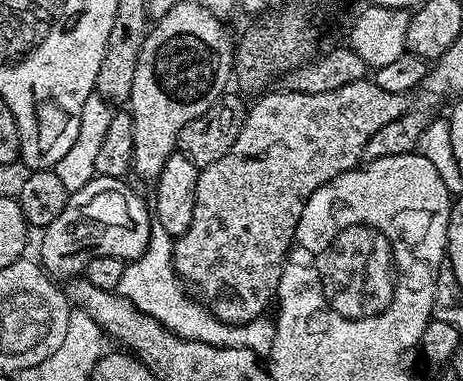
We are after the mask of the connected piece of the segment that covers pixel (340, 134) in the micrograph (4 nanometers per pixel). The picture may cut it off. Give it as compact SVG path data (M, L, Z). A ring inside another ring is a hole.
M368 77L362 81L354 81L350 85L342 85L342 89L334 89L330 93L298 93L283 89L271 91L261 94L257 98L261 99L256 104L253 102L249 106L248 119L242 125L242 133L238 133L238 141L234 141L234 145L230 145L230 153L226 153L226 157L218 157L218 161L206 165L201 170L196 182L194 221L190 221L190 229L186 229L186 233L182 233L172 244L172 260L174 269L180 275L180 280L191 288L195 298L199 299L214 317L218 317L224 323L249 323L261 318L267 312L264 310L268 306L270 306L269 308L273 306L276 290L282 281L284 262L288 259L288 252L292 249L292 240L296 238L298 221L302 217L302 209L308 198L318 188L325 187L330 181L334 181L334 177L353 170L364 159L366 141L370 141L370 137L374 137L374 133L378 133L378 129L382 129L382 125L398 121L410 109L408 95L386 93L386 89L378 89L376 82Z

